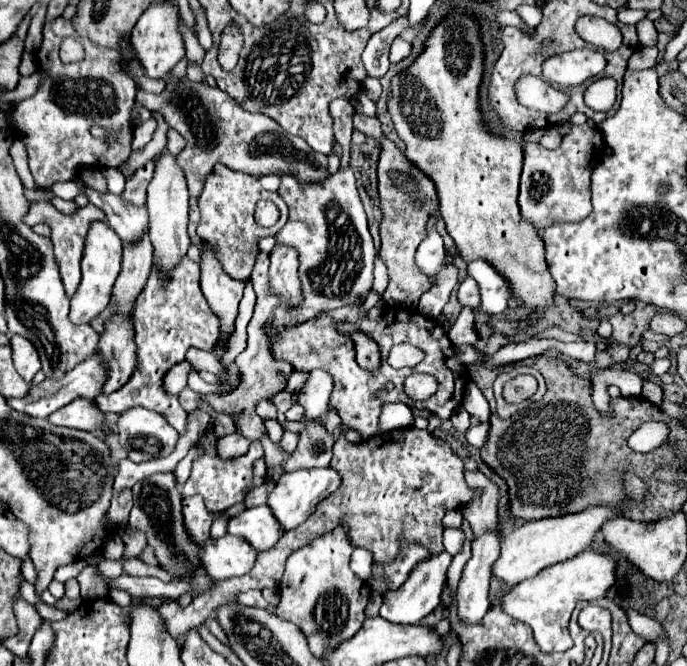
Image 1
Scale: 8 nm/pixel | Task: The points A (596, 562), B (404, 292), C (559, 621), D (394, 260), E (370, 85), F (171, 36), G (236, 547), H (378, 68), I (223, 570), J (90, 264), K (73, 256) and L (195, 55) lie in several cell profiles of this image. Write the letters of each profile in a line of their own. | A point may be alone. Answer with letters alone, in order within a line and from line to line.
A C
B D
E
F
G I
H
J
K
L

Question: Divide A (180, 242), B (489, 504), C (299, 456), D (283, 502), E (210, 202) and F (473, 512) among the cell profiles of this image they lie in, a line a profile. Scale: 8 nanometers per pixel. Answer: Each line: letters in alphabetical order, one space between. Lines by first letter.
A
B F
C
D
E

